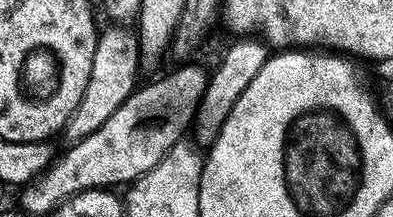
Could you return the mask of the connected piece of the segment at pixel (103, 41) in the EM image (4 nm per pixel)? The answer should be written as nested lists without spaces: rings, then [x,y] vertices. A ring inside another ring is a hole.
[[[128,27],[108,28],[110,29],[105,33],[103,30],[96,38],[94,67],[90,71],[86,95],[82,95],[82,103],[78,103],[62,134],[63,140],[68,140],[68,143],[82,141],[94,131],[98,131],[98,127],[102,127],[102,123],[106,123],[106,119],[110,119],[110,115],[114,115],[114,111],[118,111],[118,107],[122,107],[124,100],[137,88],[136,72],[141,72],[142,69],[137,34]]]

